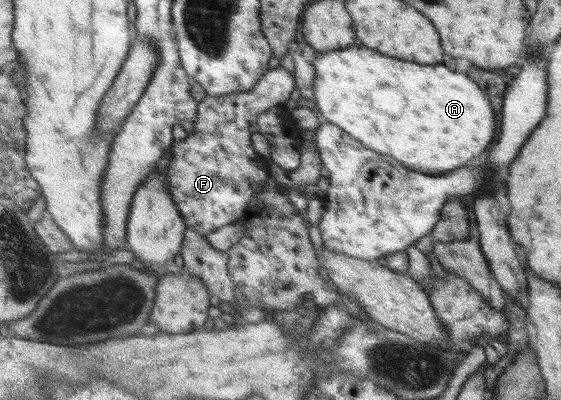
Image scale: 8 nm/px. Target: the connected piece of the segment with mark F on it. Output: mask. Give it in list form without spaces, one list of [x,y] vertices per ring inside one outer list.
[[[280,65],[266,73],[252,90],[239,93],[230,93],[226,96],[205,96],[198,107],[198,116],[193,120],[193,133],[186,138],[174,142],[169,159],[169,171],[167,171],[167,188],[171,190],[174,204],[178,206],[179,213],[183,215],[187,223],[187,229],[207,235],[216,229],[241,218],[250,201],[254,200],[257,192],[263,191],[267,177],[267,169],[259,167],[259,161],[253,159],[257,155],[251,145],[251,133],[249,125],[258,121],[258,115],[268,109],[285,102],[290,93],[297,87],[293,74]]]

